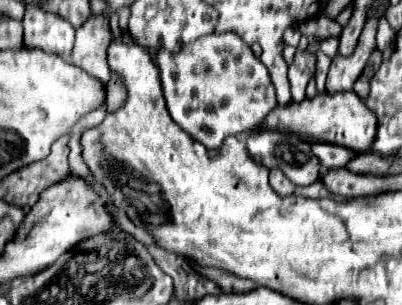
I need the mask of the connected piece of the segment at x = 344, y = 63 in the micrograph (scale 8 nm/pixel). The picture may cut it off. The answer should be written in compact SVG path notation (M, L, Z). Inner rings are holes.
M377 18L367 20L359 42L355 46L355 52L347 58L343 56L335 56L329 76L327 76L327 84L325 84L325 92L333 94L333 92L341 92L341 90L353 90L355 80L361 76L371 52L375 50L375 32L377 32Z

